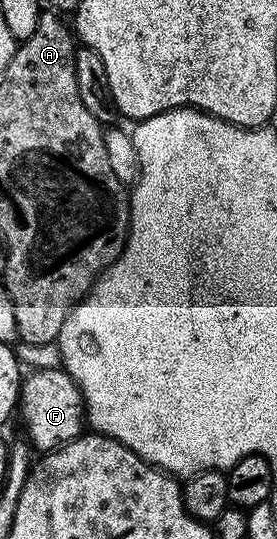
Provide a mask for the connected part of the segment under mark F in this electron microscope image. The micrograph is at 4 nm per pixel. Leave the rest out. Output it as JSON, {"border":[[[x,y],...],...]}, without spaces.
{"border":[[[61,367],[38,369],[35,373],[27,372],[25,374],[20,386],[16,413],[19,418],[22,416],[22,425],[26,428],[25,440],[42,455],[53,453],[61,445],[66,445],[68,442],[75,441],[75,439],[81,437],[84,432],[84,426],[87,424],[86,402],[82,399],[80,387],[72,379],[72,375],[68,375],[66,370]]]}

